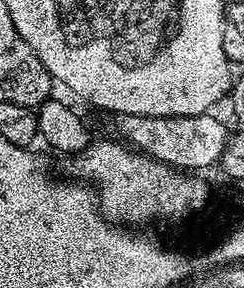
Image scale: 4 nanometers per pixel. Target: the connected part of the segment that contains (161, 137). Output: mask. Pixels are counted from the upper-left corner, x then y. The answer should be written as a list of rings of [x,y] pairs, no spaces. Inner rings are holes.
[[[213,112],[200,115],[176,115],[153,117],[152,115],[117,114],[113,118],[114,129],[127,146],[139,151],[153,161],[162,161],[179,171],[202,171],[219,164],[226,146],[228,128]]]

